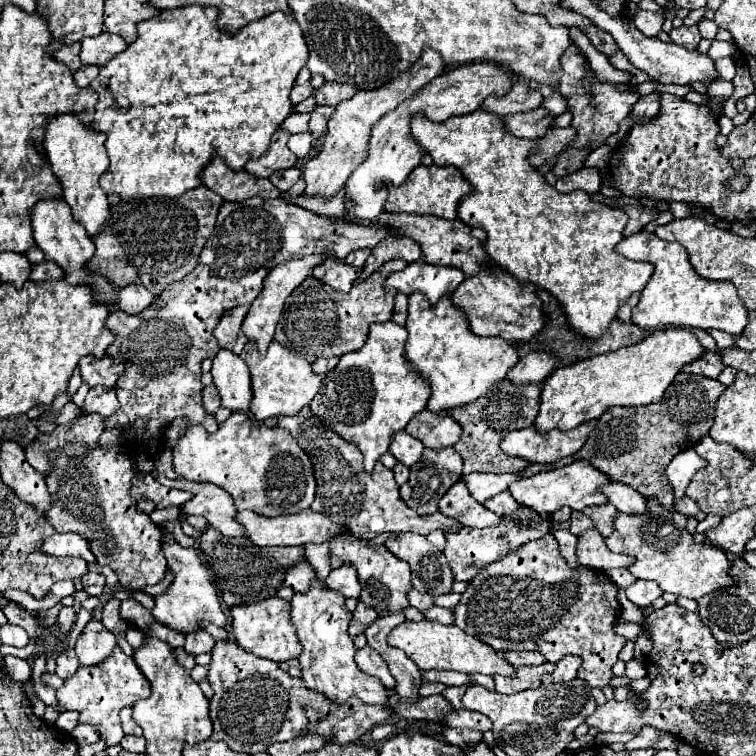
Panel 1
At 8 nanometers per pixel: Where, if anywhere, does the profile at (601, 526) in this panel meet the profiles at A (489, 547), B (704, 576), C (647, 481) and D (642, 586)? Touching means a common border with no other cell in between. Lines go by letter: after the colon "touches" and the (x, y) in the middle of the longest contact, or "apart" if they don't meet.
A: apart
B: touches (612, 525)
C: apart
D: apart

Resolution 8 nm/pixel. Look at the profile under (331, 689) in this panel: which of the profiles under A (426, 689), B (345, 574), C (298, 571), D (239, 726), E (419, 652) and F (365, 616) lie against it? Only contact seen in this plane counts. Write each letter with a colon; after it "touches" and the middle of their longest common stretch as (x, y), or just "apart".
A: apart
B: touches (335, 589)
C: touches (308, 588)
D: touches (337, 701)
E: apart
F: touches (348, 627)

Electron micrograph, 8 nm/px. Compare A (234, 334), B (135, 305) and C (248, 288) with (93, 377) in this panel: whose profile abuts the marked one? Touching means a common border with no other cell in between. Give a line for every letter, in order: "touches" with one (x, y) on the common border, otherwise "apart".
A: apart
B: apart
C: touches (122, 364)

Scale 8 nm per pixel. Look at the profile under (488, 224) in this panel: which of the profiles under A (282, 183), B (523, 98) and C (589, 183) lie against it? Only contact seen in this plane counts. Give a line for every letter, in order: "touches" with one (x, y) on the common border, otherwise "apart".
A: apart
B: touches (491, 112)
C: touches (571, 191)

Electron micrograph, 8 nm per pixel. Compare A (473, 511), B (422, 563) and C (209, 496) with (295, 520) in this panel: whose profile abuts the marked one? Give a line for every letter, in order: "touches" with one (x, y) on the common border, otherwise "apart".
A: apart
B: apart
C: touches (238, 524)

